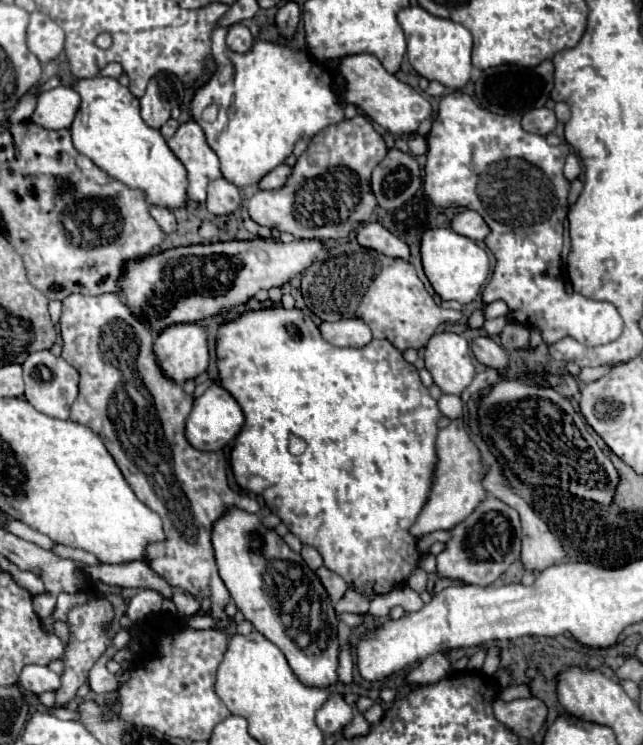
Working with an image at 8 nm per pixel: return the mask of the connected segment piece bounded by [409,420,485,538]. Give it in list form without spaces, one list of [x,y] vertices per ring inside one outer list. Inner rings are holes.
[[[453,420],[447,428],[439,430],[435,450],[437,450],[437,464],[433,470],[431,492],[415,524],[409,530],[409,534],[415,538],[421,538],[435,530],[451,530],[455,524],[467,518],[475,510],[475,506],[485,498],[485,490],[481,486],[485,468],[479,462],[479,452],[475,444],[469,440],[469,434],[465,432],[463,420]]]

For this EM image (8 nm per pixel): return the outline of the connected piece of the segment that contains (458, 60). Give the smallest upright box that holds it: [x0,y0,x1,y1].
[397,6,471,88]

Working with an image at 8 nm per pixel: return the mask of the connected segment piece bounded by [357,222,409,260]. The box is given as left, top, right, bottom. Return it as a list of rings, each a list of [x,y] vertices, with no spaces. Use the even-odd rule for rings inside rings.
[[[371,222],[371,224],[363,224],[357,232],[357,242],[365,248],[377,250],[385,256],[391,258],[409,258],[409,248],[403,240],[399,240],[397,236],[393,236],[383,224],[379,222]]]

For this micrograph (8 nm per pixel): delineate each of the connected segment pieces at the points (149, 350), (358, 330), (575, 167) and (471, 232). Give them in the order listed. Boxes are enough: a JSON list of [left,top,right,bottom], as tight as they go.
[[61,294,259,632],[319,318,373,348],[565,154,581,182],[451,210,489,242]]

